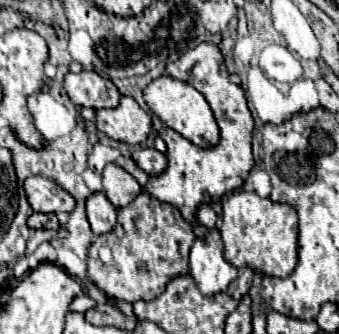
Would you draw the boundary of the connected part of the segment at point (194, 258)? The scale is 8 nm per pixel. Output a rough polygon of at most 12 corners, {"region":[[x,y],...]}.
{"region":[[219,230],[195,238],[189,268],[203,294],[225,292],[237,268]]}

